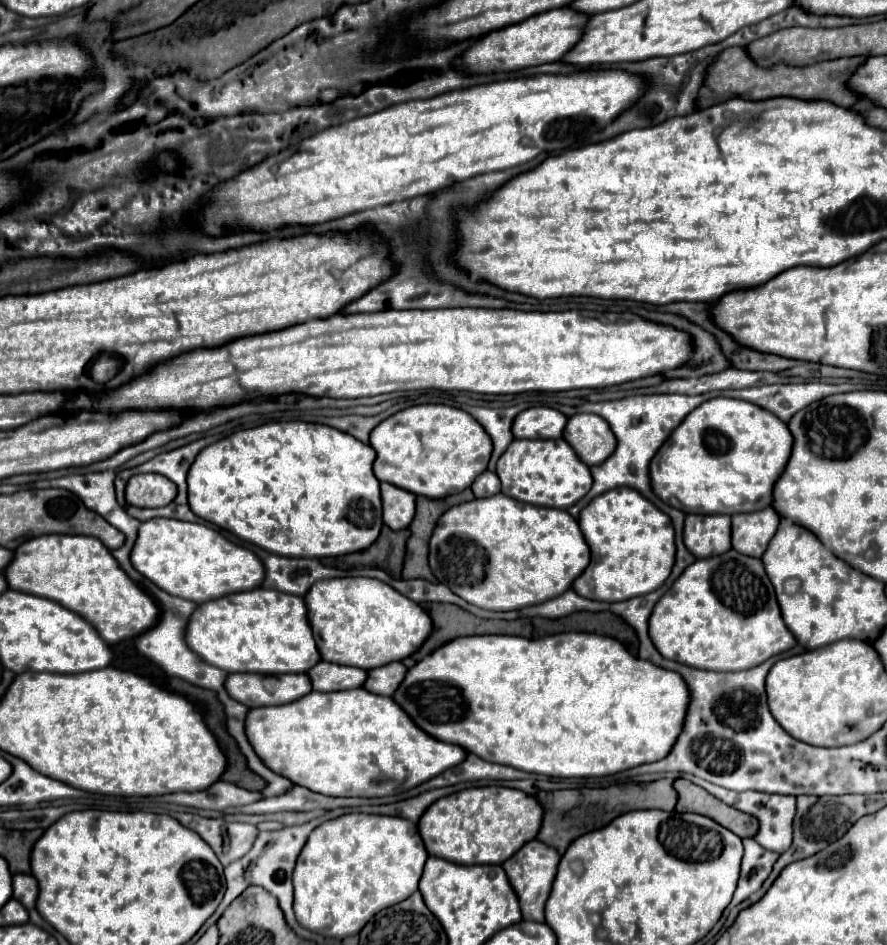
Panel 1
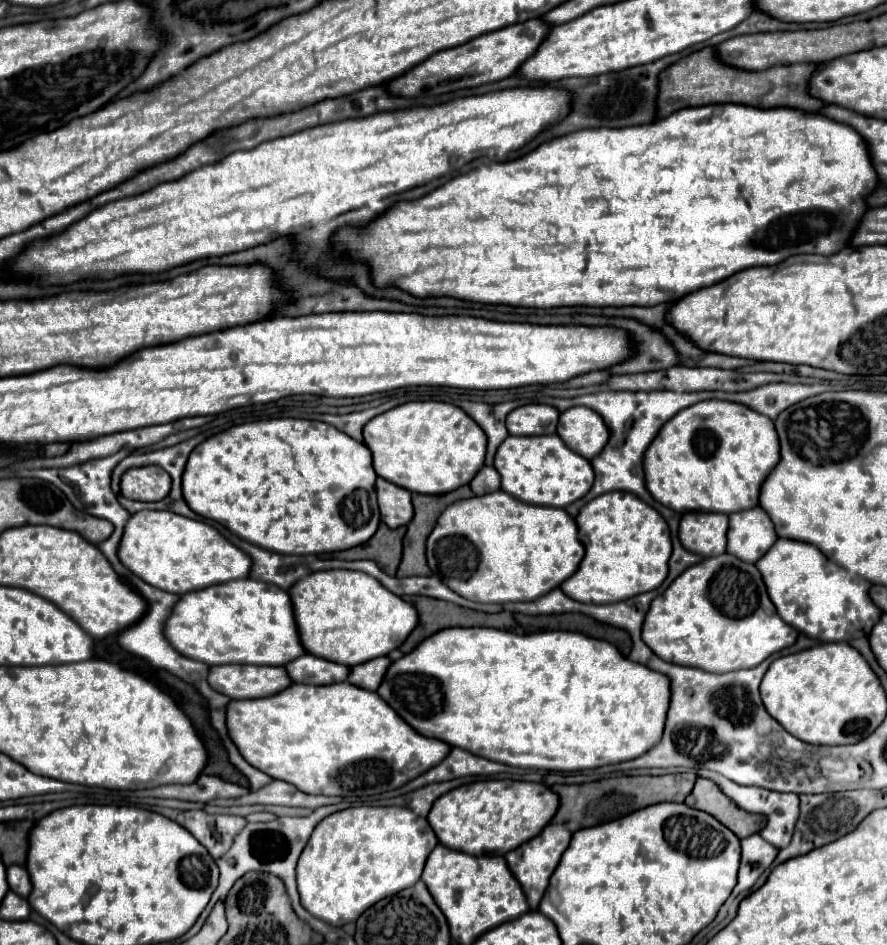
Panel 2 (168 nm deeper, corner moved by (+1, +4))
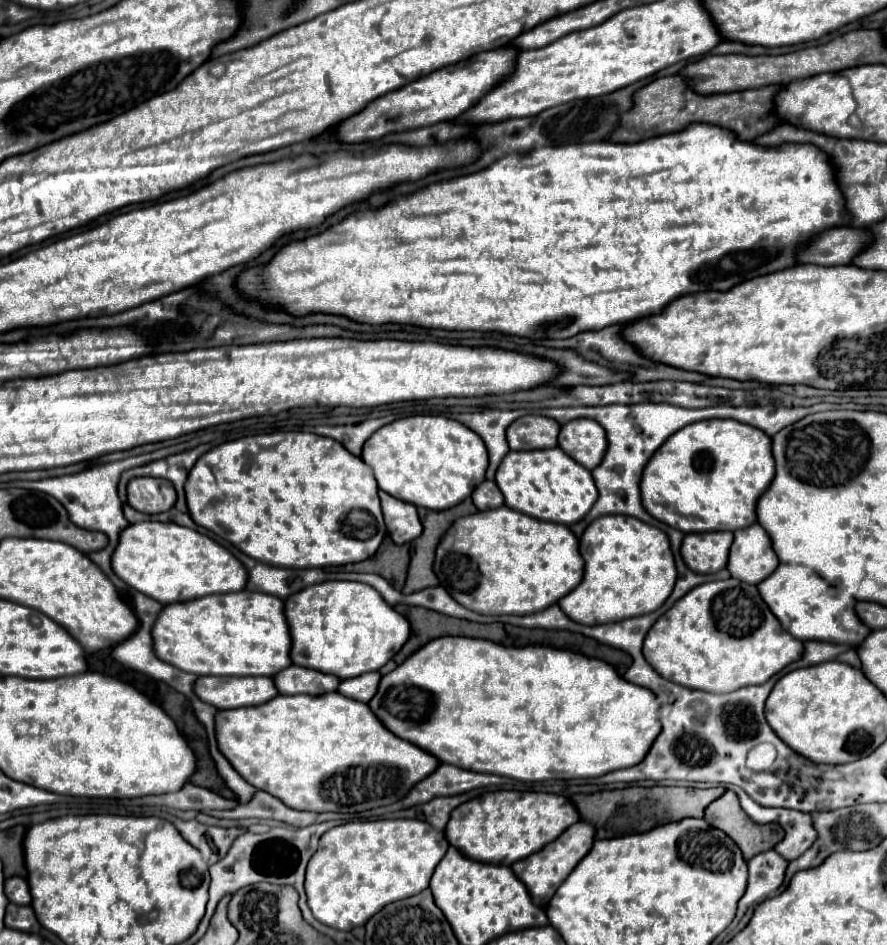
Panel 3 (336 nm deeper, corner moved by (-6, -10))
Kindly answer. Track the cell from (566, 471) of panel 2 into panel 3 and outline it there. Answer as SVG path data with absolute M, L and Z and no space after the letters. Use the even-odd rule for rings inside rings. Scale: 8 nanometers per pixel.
M559 446L547 450L509 452L497 470L495 482L505 496L505 506L515 508L517 512L533 516L537 520L565 526L583 520L597 500L597 488L591 472L563 454Z

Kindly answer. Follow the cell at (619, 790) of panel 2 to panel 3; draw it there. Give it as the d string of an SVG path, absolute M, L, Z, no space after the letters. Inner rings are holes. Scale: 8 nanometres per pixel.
M653 786L653 788L623 788L623 790L605 790L595 794L579 794L573 798L581 818L591 822L597 830L597 838L615 838L615 836L629 836L637 832L647 832L667 822L683 820L683 818L703 818L705 808L725 794L723 786L695 790L695 788L671 788L671 786Z

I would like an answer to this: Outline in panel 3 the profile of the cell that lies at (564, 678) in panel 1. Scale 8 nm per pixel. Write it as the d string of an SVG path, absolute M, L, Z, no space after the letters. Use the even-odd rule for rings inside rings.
M443 636L429 640L417 652L413 652L403 664L399 664L393 672L385 674L379 682L377 694L371 698L369 708L379 718L379 722L391 730L395 736L419 746L421 750L433 754L441 764L459 766L463 770L475 772L491 772L499 776L509 776L525 782L539 780L571 780L571 778L595 778L613 770L635 766L643 760L647 750L653 744L653 738L659 734L659 704L657 698L649 694L647 688L639 688L627 680L623 680L613 666L603 660L587 658L583 654L575 654L571 650L557 650L549 646L529 645L525 648L507 648L504 644L495 644L491 640L477 640L465 636Z

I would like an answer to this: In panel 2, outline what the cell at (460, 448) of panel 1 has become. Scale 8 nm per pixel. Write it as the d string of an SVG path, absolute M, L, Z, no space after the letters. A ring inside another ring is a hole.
M408 402L372 418L364 426L364 444L372 452L374 470L380 478L418 494L448 494L468 484L484 466L486 454L484 430L462 408L446 402Z

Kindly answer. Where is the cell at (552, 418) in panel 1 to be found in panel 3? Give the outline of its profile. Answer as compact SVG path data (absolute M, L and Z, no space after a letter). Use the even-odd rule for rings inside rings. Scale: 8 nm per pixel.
M523 416L507 428L511 450L541 450L557 446L561 426L547 416Z

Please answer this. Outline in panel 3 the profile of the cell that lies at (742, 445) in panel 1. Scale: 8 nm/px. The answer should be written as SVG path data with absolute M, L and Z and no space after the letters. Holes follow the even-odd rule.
M701 420L675 432L653 454L651 462L647 462L641 478L641 502L653 518L683 534L717 530L735 532L757 522L757 498L767 490L773 476L775 462L771 456L771 438L767 434L737 420Z

